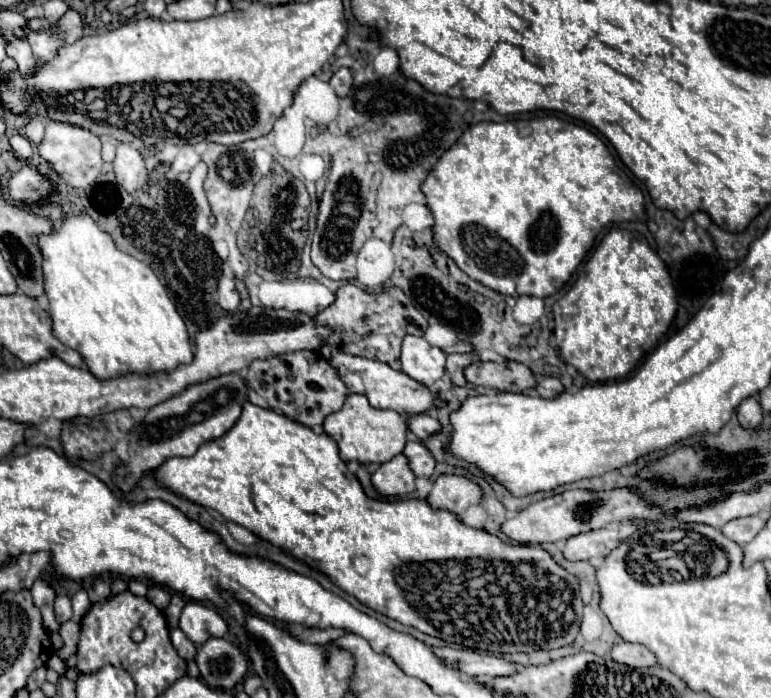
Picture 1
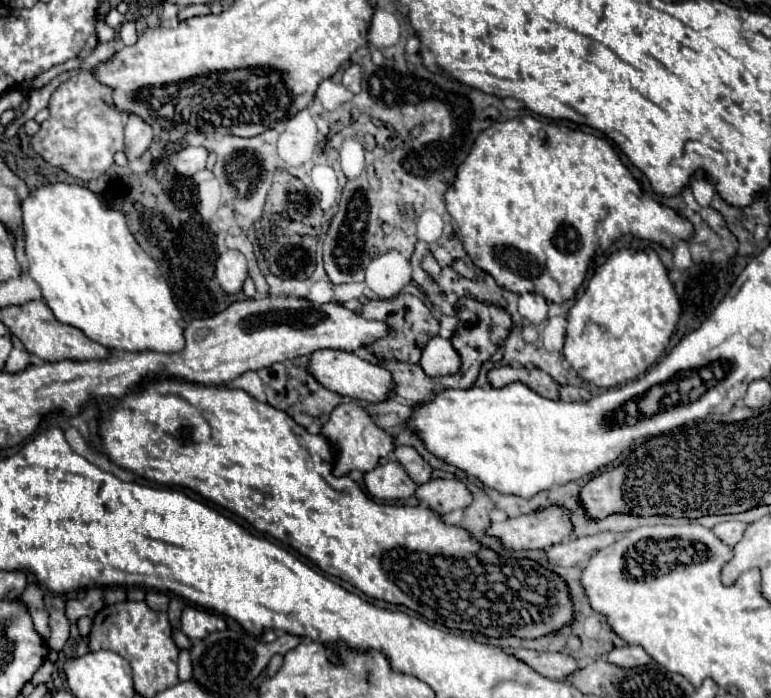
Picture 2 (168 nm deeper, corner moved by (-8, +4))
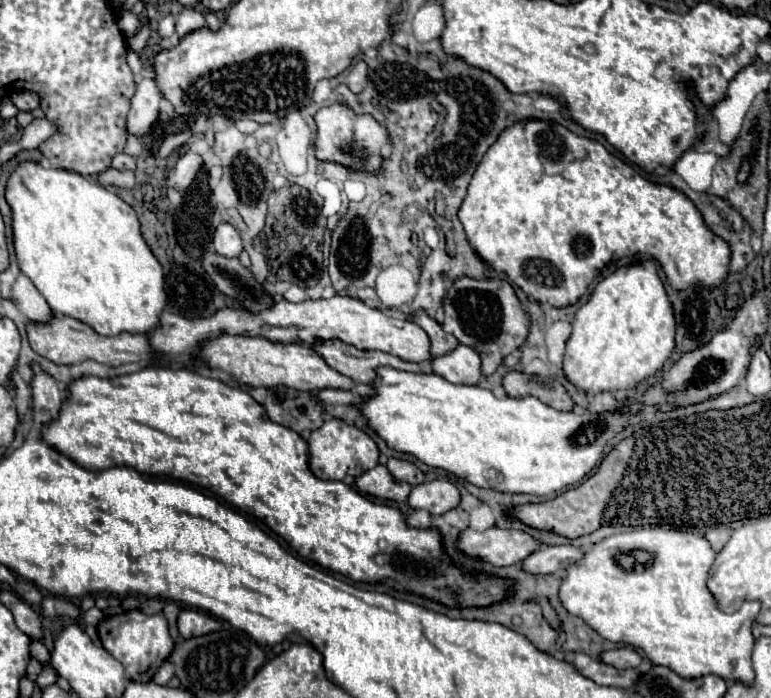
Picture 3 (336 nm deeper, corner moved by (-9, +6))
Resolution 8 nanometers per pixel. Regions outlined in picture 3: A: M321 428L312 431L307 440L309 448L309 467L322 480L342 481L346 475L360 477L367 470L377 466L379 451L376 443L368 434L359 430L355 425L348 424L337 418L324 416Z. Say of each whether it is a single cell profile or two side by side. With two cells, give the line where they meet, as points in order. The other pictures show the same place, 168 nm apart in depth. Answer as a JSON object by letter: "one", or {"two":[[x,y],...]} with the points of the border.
{"A":"one"}

